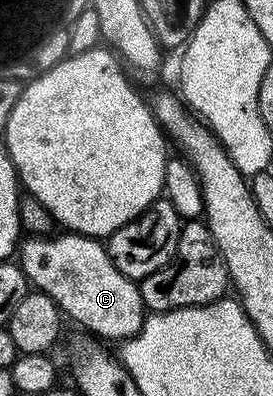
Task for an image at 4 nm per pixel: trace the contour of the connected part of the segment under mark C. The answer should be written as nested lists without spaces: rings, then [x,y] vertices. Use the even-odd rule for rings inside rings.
[[[52,234],[24,239],[17,248],[17,263],[27,275],[32,289],[45,293],[75,324],[92,332],[100,341],[131,339],[141,330],[145,319],[139,284],[125,278],[109,258],[98,239],[78,234]]]

